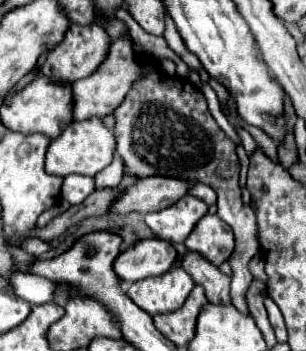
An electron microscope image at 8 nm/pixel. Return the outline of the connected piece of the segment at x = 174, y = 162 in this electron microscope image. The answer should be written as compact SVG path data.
M137 56L137 64L151 70L145 70L145 74L127 92L125 100L113 110L117 154L123 158L127 172L133 172L137 178L155 174L197 178L217 192L217 214L233 228L237 242L235 252L229 258L229 264L233 268L231 300L237 310L249 314L245 294L253 282L253 276L247 264L259 252L259 246L255 236L255 214L251 208L243 206L237 186L239 158L235 154L235 142L227 138L225 132L217 126L217 122L209 114L205 96L201 96L201 90L195 88L187 78L165 76L159 62L155 64L151 58Z

